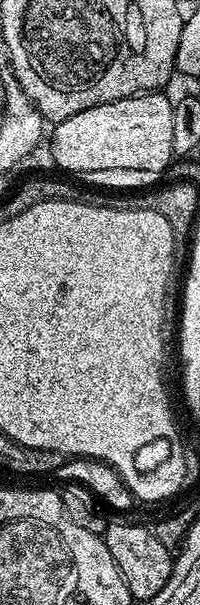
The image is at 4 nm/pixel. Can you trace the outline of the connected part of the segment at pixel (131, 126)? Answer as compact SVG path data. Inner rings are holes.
M162 91L86 108L58 121L54 128L51 160L63 171L60 173L95 176L94 183L107 190L143 190L158 185L159 175L170 169L175 156L173 103Z

